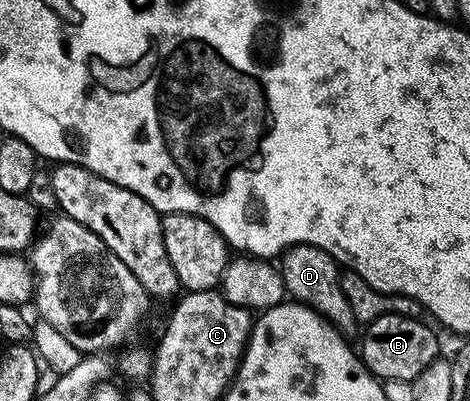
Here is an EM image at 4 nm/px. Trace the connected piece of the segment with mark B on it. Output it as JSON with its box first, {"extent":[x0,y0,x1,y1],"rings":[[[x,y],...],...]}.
{"extent":[358,313,440,382],"rings":[[[387,313],[378,319],[367,322],[368,329],[359,338],[358,352],[364,366],[371,371],[372,376],[381,382],[390,379],[413,381],[426,367],[430,367],[440,356],[440,341],[436,333],[428,325],[423,325],[416,317],[403,317]]]}

